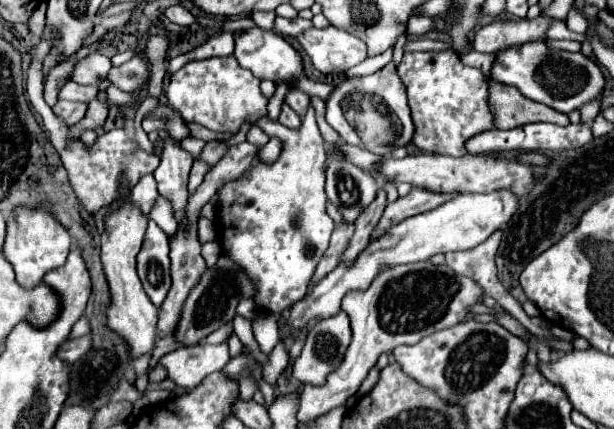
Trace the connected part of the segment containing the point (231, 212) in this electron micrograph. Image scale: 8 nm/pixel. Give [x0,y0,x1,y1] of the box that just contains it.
[217,107,333,313]

